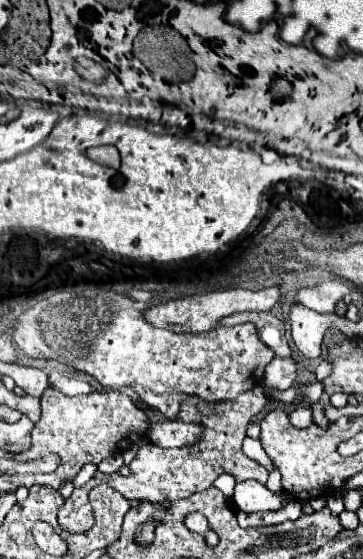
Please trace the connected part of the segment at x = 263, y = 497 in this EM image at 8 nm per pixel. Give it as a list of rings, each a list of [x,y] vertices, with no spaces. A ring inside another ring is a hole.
[[[237,482],[233,502],[243,512],[275,512],[287,504],[283,492],[271,492],[261,482]]]

